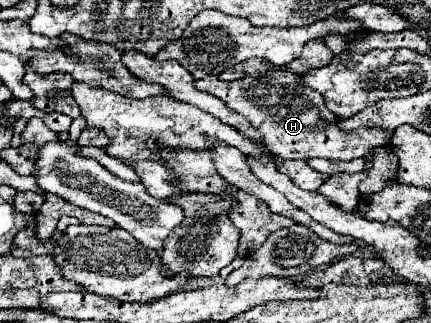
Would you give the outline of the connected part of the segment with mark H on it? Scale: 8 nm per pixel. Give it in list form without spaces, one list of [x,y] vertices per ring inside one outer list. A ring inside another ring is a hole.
[[[276,69],[262,75],[246,75],[236,81],[220,81],[210,75],[200,79],[200,91],[216,95],[230,109],[238,111],[242,117],[250,121],[250,125],[262,133],[262,145],[270,149],[278,159],[340,159],[350,161],[356,157],[364,157],[370,147],[390,145],[392,131],[382,129],[354,129],[342,131],[338,127],[338,117],[326,107],[322,95],[306,83],[302,83],[302,75],[292,75],[286,69]]]

